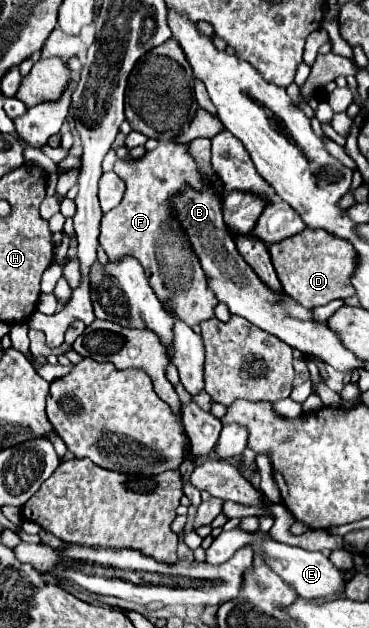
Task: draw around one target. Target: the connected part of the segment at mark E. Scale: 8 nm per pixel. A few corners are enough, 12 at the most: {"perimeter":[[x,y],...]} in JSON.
{"perimeter":[[259,535],[253,555],[305,599],[345,589],[323,553]]}

